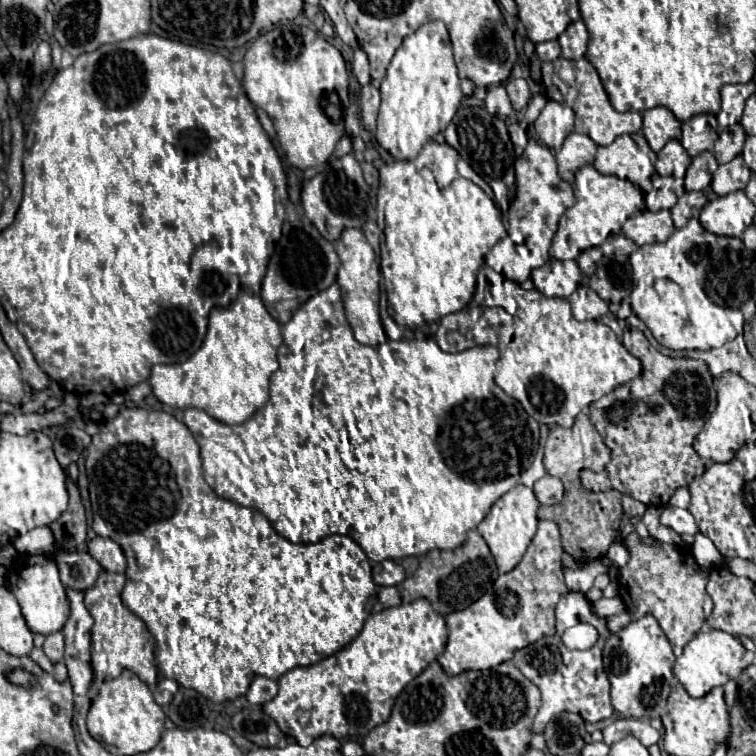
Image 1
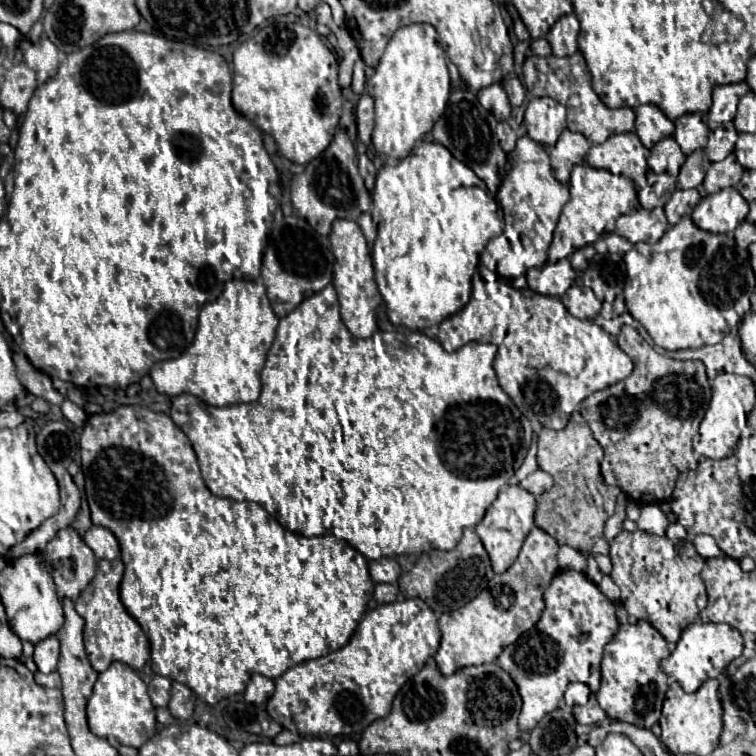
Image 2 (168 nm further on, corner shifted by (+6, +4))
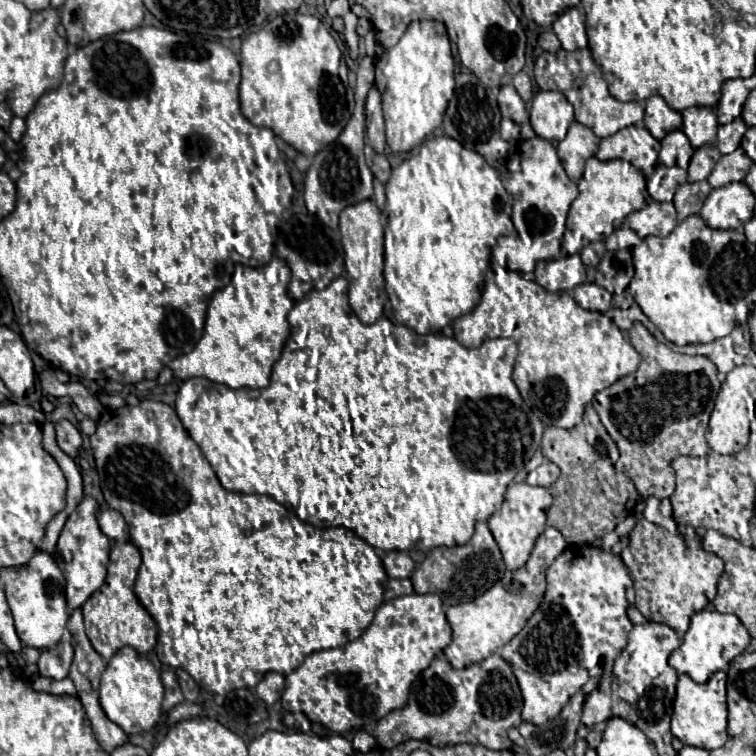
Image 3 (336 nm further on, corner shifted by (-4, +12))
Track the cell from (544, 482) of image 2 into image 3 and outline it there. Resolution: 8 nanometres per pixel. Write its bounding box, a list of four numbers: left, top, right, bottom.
[526,460,560,488]

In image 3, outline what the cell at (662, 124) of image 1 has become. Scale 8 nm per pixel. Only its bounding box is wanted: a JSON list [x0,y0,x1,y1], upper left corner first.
[644,96,682,140]

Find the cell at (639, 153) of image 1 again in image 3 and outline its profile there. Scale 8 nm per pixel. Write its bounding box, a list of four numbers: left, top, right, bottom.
[596,126,658,178]

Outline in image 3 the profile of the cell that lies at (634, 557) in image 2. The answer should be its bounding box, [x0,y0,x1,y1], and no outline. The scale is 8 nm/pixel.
[622,518,724,637]

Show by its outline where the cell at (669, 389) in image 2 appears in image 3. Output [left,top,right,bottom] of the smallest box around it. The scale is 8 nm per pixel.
[592,322,720,498]

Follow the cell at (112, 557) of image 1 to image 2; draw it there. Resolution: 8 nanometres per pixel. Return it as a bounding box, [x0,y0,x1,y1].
[84,526,120,560]

